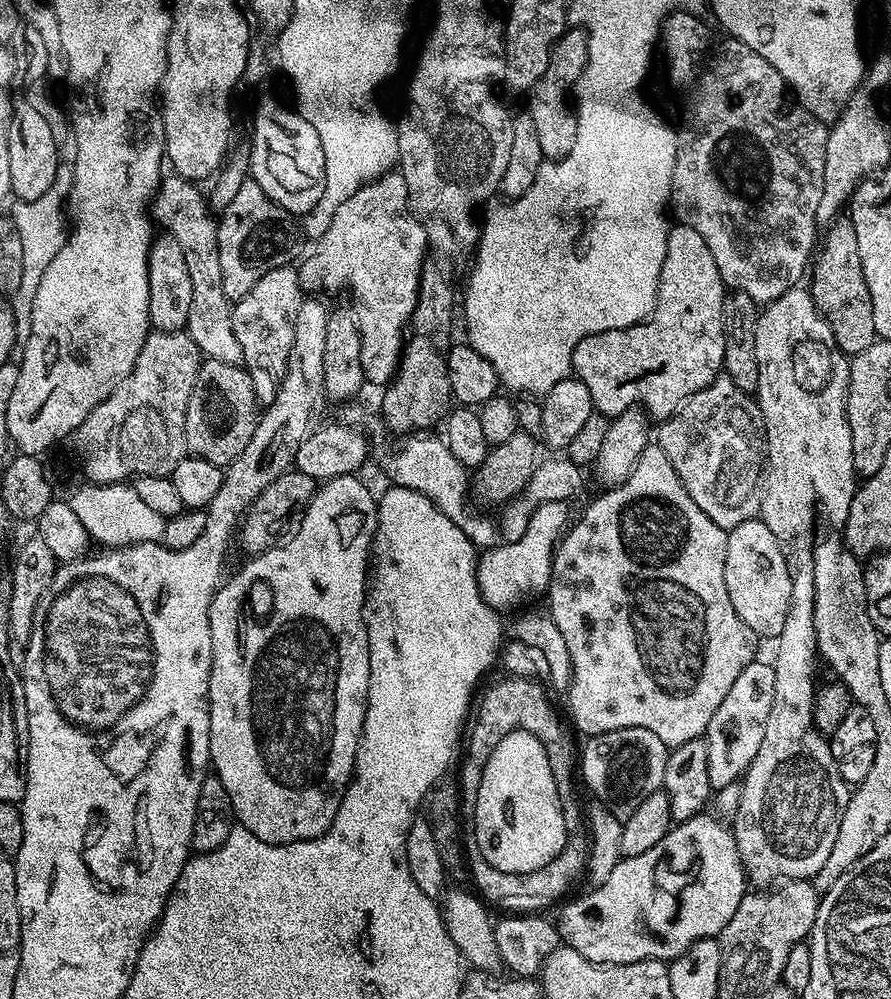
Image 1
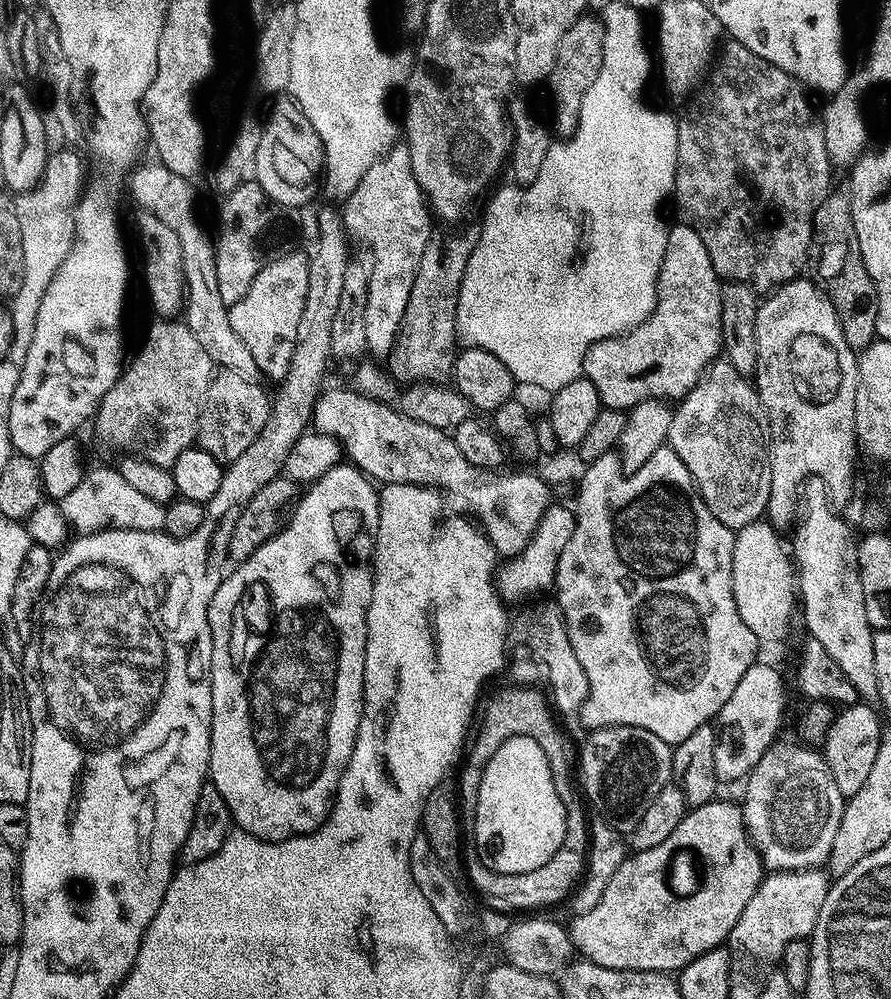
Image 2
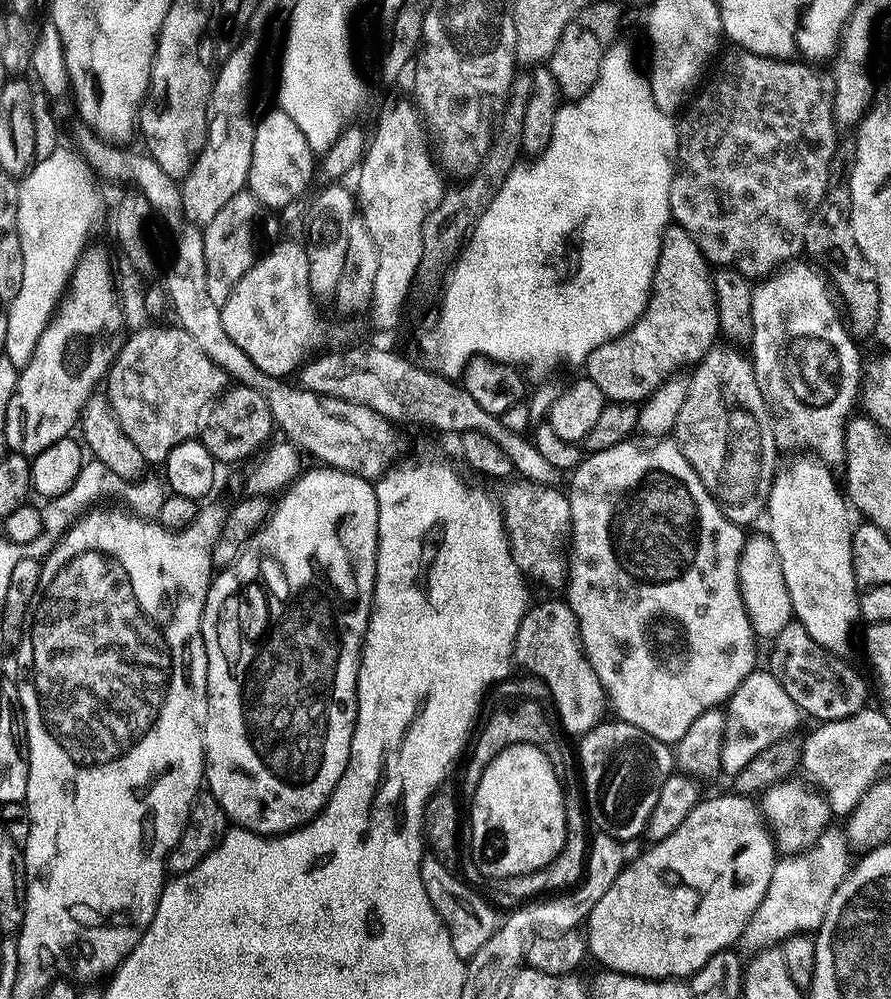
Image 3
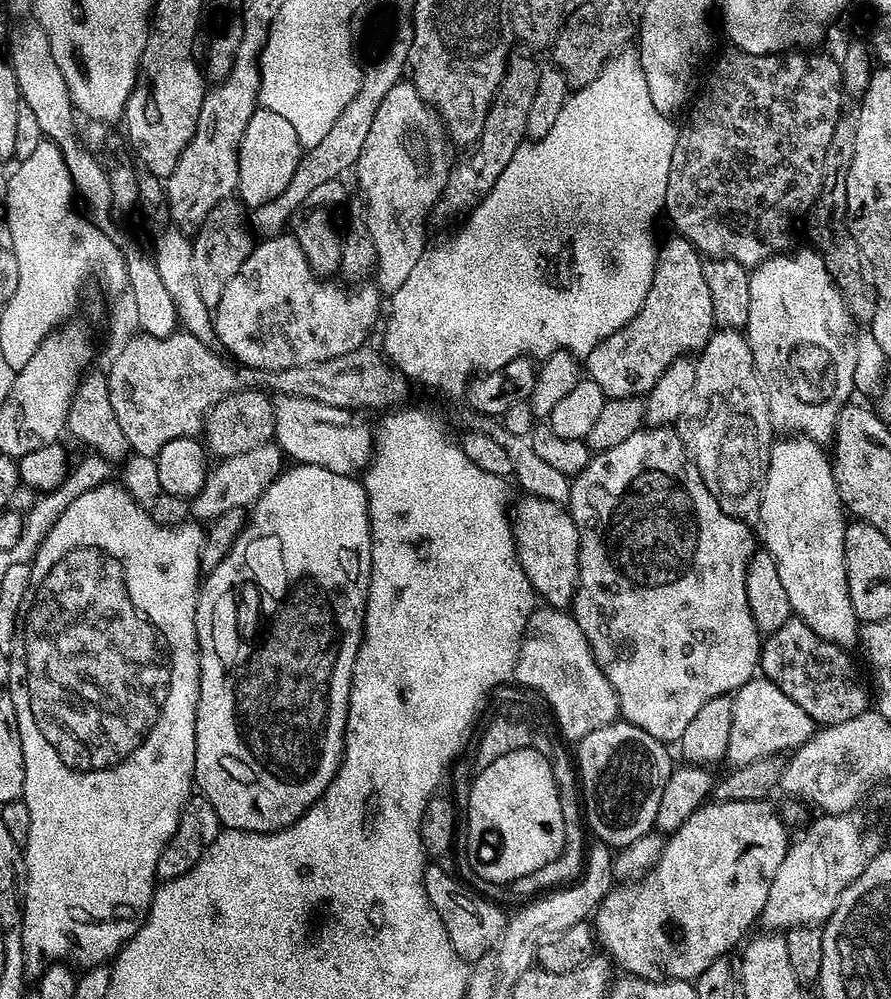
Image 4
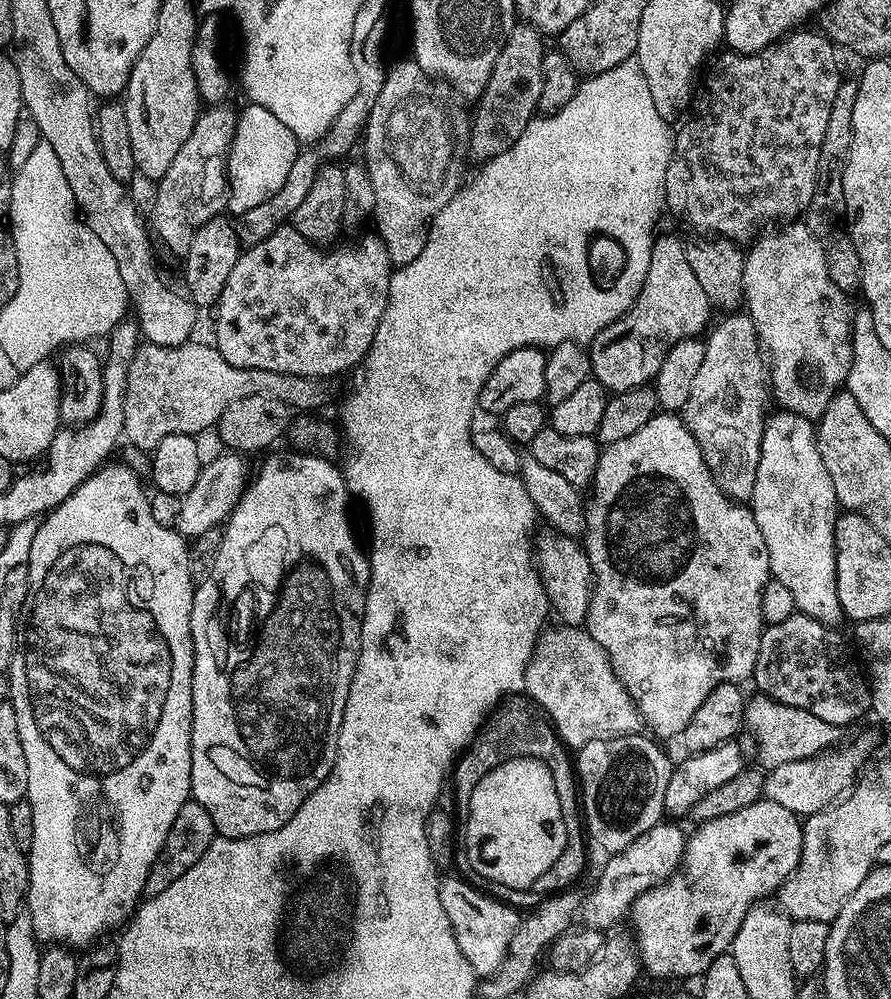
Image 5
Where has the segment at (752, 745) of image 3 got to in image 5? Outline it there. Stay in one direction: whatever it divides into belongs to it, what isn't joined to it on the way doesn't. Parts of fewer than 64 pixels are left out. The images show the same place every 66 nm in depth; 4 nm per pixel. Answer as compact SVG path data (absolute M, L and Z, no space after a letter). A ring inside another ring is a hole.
M756 694L744 705L743 727L756 739L756 752L765 760L765 765L775 766L782 762L809 760L822 752L835 749L841 743L841 729L816 718L805 709L783 705L769 695Z

